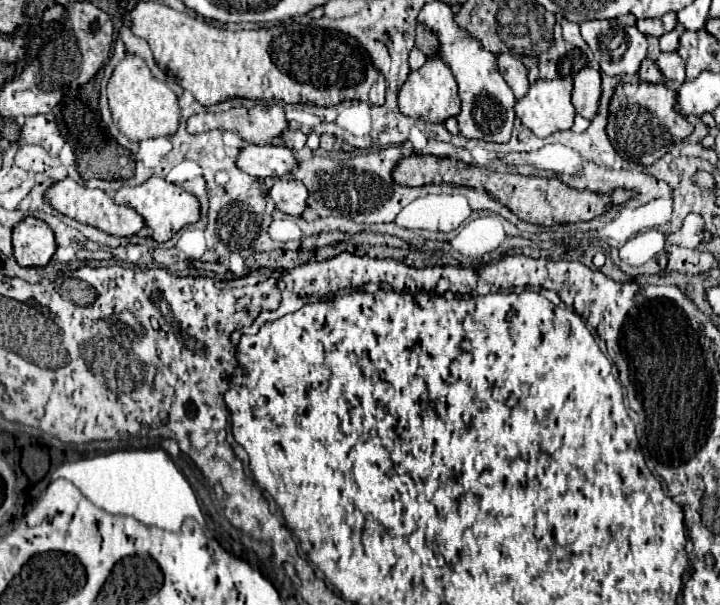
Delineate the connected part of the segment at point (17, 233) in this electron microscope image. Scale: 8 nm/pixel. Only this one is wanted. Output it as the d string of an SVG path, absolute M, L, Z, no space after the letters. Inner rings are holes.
M26 218L14 226L12 246L20 266L46 266L56 252L50 226L38 218Z

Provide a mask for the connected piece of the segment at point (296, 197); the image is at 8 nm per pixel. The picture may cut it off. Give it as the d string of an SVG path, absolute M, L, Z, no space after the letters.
M286 176L274 182L274 186L268 190L268 196L272 198L276 210L290 214L290 216L300 216L302 210L306 208L308 190L302 182Z

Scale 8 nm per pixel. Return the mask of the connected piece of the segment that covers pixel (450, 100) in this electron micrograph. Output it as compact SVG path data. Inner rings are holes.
M428 58L422 68L412 70L408 74L408 80L402 84L402 90L398 92L398 108L402 114L426 122L444 122L450 116L456 116L460 112L460 98L450 68L438 58Z

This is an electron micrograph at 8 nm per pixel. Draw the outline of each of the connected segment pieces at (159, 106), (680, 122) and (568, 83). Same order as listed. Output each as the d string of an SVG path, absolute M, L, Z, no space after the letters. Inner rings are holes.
M124 58L108 80L108 106L118 130L132 142L146 138L172 136L180 122L180 108L176 94L164 84L152 78L142 58Z
M620 82L614 88L614 98L610 100L610 114L606 124L606 136L612 142L614 150L630 162L640 162L642 166L650 166L658 158L662 158L670 144L680 144L690 132L690 122L672 110L676 94L664 84L624 84Z
M572 78L536 80L530 86L528 94L516 102L514 106L516 118L520 118L520 122L540 138L546 138L558 130L570 130L574 122L574 106L570 102L570 96L572 96Z

